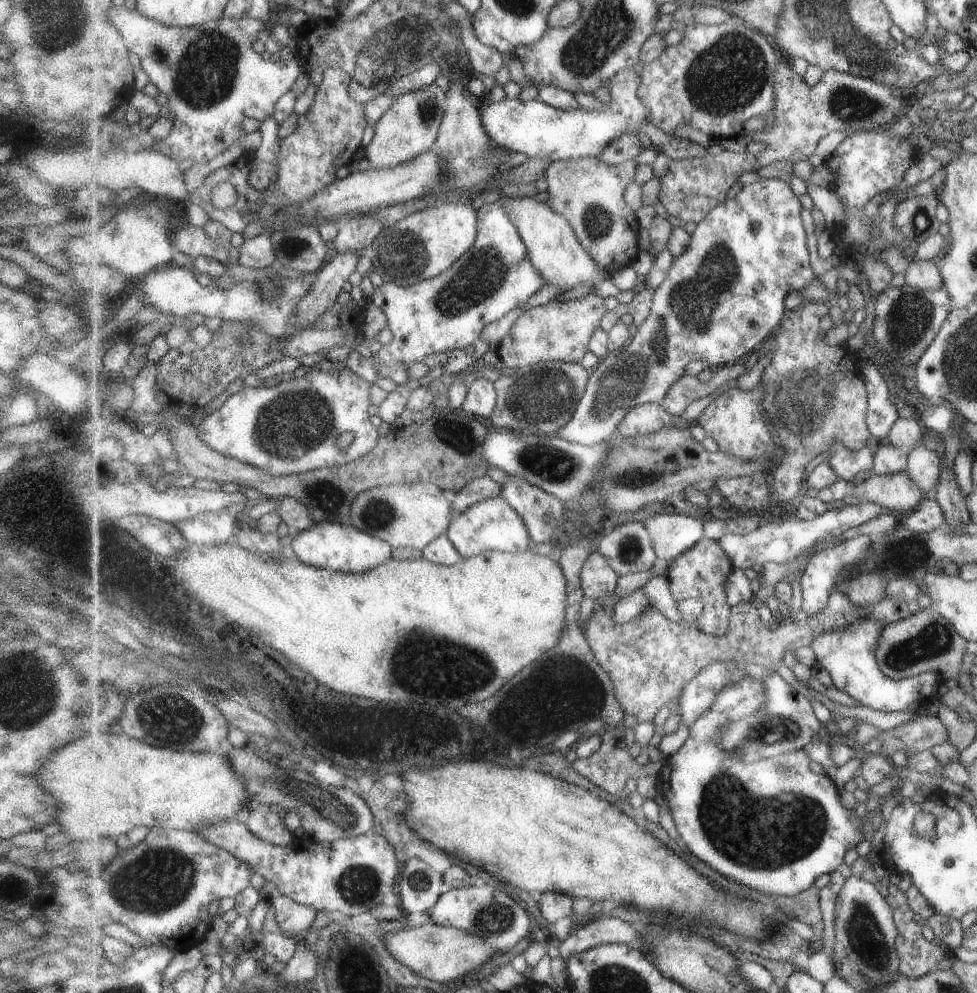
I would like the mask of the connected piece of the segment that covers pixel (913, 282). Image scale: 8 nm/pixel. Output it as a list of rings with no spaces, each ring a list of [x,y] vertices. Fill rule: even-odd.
[[[921,259],[913,261],[906,270],[905,282],[920,291],[934,291],[944,286],[938,261]]]

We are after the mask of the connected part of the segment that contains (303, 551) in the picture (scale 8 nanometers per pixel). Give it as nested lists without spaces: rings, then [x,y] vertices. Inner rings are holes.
[[[333,521],[315,522],[309,529],[296,534],[291,546],[297,558],[305,564],[353,574],[371,570],[394,556],[394,548],[387,541],[371,536],[367,532],[361,532],[358,528],[353,528],[352,524]]]

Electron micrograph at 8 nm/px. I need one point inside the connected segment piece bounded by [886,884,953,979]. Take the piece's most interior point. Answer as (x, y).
(918, 957)

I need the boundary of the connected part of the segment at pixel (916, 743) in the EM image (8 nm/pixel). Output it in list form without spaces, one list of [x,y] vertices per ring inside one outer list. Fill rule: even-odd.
[[[925,713],[925,715],[903,723],[894,729],[883,731],[881,736],[873,739],[864,749],[867,754],[874,755],[877,753],[886,756],[891,760],[890,755],[893,754],[895,750],[913,750],[918,753],[922,750],[931,750],[934,746],[937,746],[940,743],[945,743],[948,738],[949,731],[943,722],[941,722],[941,719],[938,716],[931,716],[931,714]]]

